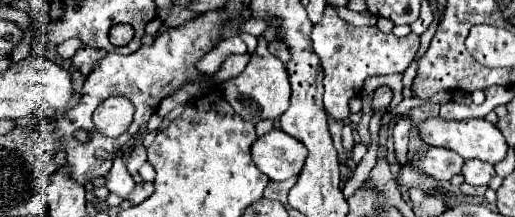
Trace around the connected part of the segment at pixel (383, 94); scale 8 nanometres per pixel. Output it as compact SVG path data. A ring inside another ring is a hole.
M389 86L377 88L375 94L373 94L373 108L375 108L375 110L387 108L389 102L391 102L391 98L393 98L393 94L391 94L391 88L389 88Z

